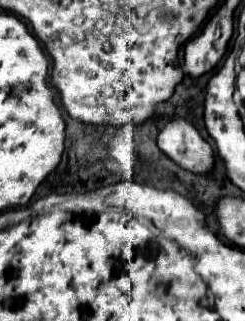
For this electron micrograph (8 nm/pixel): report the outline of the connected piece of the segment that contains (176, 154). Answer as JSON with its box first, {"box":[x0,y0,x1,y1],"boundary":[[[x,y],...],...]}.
{"box":[157,120,215,174],"boundary":[[[185,120],[167,122],[157,138],[157,144],[173,162],[193,174],[211,174],[215,166],[215,154],[211,146]]]}

